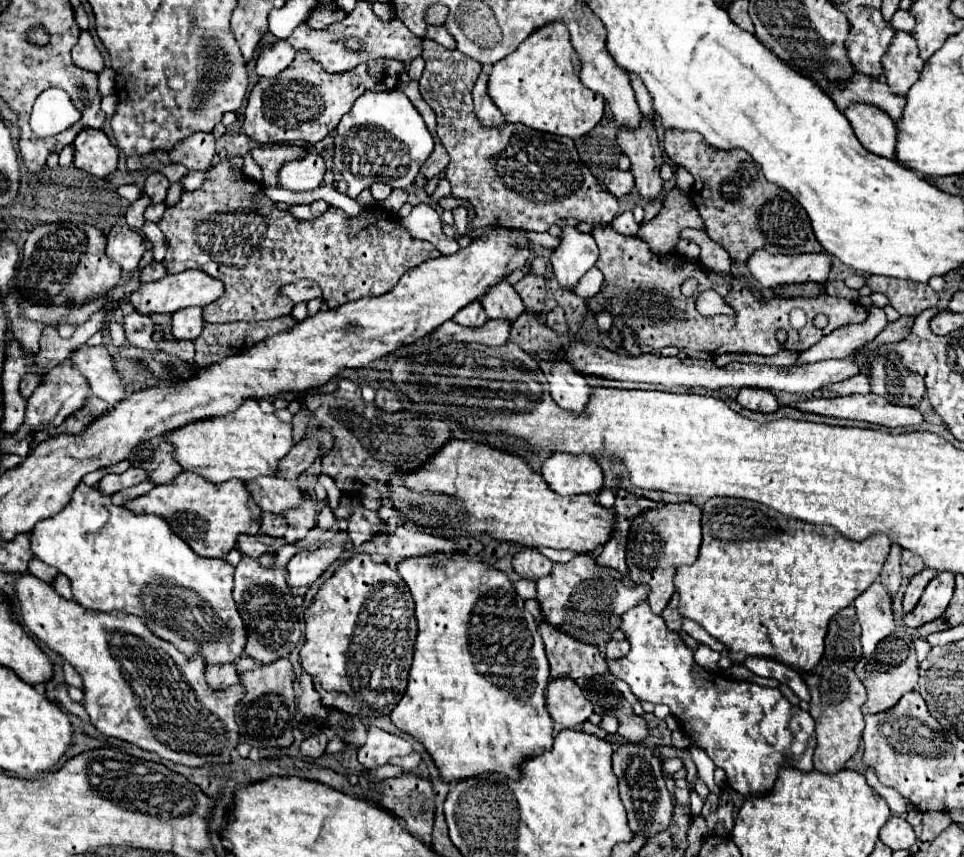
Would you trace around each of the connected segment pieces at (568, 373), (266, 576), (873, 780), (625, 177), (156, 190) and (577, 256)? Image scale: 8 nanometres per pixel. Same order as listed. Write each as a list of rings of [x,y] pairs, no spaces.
[[[540,361],[540,369],[544,371],[548,385],[550,385],[550,397],[558,407],[570,411],[570,413],[582,413],[586,411],[586,403],[590,399],[592,387],[586,383],[586,377],[576,373],[568,363],[556,361]]]
[[[284,545],[276,553],[272,567],[264,567],[264,569],[260,567],[256,559],[242,557],[234,573],[232,597],[238,603],[238,611],[246,623],[244,653],[260,665],[272,663],[274,659],[288,657],[302,637],[298,615],[296,615],[296,605],[292,599],[292,589],[286,583],[286,563],[290,561],[290,555],[297,553],[299,550],[294,545]]]
[[[871,767],[866,769],[865,776],[868,785],[888,803],[888,807],[890,807],[890,811],[892,811],[894,815],[904,815],[904,813],[908,811],[908,801],[906,801],[898,791],[890,789],[890,787],[884,787],[884,785],[878,781],[878,777],[876,777],[876,773]]]
[[[610,169],[610,171],[606,173],[604,185],[606,185],[606,189],[608,189],[614,197],[620,199],[620,197],[624,197],[624,195],[628,195],[628,193],[632,191],[632,187],[634,187],[634,177],[632,177],[632,173],[628,173],[628,171]]]
[[[152,173],[146,179],[146,187],[144,193],[152,199],[152,203],[162,203],[166,199],[166,191],[168,191],[170,181],[162,175],[162,173]]]
[[[564,225],[560,243],[550,255],[554,277],[566,289],[572,289],[578,279],[594,267],[598,259],[598,247],[592,235],[578,231],[576,227]]]

